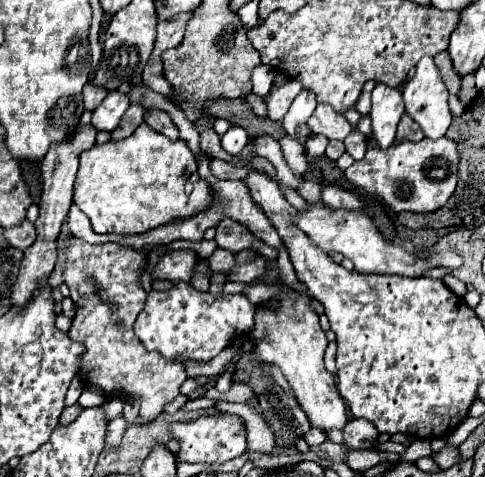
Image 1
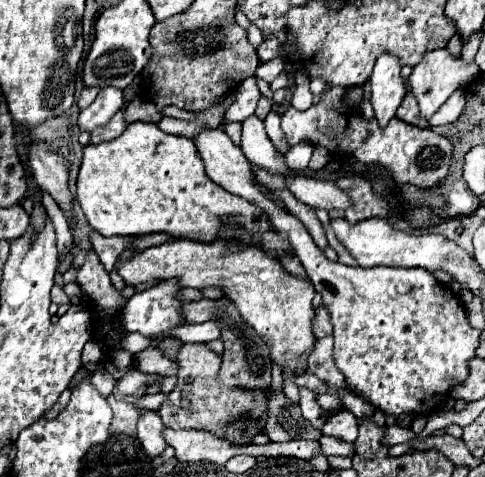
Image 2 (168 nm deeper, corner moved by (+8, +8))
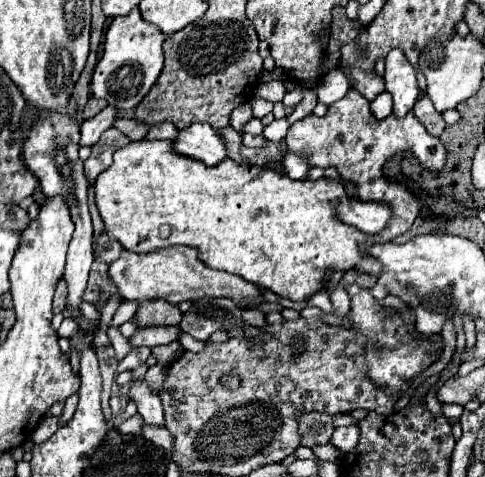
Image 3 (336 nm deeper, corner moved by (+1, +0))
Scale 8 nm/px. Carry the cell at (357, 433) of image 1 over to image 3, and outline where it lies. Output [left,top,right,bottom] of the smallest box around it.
[331,424,359,452]

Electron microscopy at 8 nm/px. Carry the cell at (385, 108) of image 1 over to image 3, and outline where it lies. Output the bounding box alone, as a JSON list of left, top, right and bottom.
[385,48,419,118]

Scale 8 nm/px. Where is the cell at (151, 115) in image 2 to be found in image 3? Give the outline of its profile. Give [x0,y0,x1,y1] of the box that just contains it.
[113,118,149,140]

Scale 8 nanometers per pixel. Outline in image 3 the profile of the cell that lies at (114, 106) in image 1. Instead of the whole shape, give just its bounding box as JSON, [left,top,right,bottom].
[81,106,117,146]

